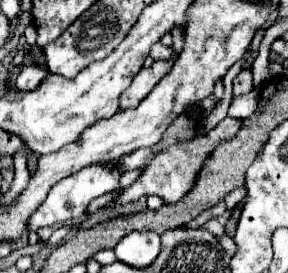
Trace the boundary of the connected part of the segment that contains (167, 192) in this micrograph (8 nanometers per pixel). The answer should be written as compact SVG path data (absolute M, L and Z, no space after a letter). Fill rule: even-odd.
M225 118L211 132L195 136L193 140L189 140L189 144L177 144L177 148L169 148L169 152L157 154L151 160L151 164L147 166L147 170L139 176L139 180L131 188L127 188L115 200L115 204L133 202L133 200L139 200L139 196L149 196L149 194L159 196L165 204L173 204L173 202L181 200L181 196L185 196L185 192L189 192L189 188L193 188L193 180L197 180L197 172L201 170L201 164L207 160L207 156L213 154L215 146L225 142L225 140L231 140L239 128L241 128L241 120Z

